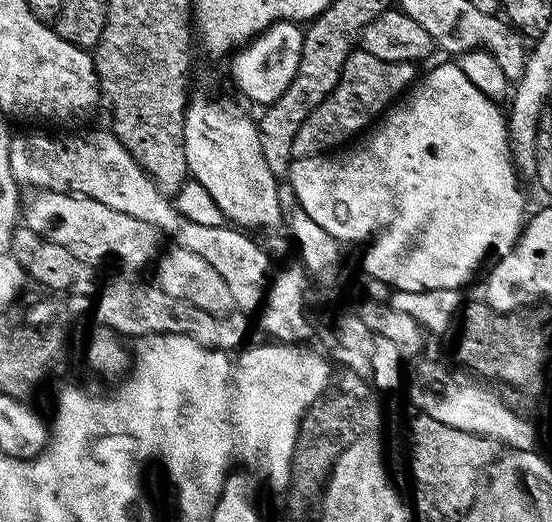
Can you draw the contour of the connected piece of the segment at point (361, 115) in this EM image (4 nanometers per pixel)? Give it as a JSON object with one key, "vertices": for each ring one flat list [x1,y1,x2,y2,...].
{"vertices":[[362,49,353,50,344,62,338,85,334,85,330,95,317,105,314,113,306,117,306,121,302,121,302,129,298,129,294,137,293,156,301,159,322,155,329,149,339,148,355,140,361,132,371,128,380,116,407,92,417,78,418,67,415,63,382,61]]}

